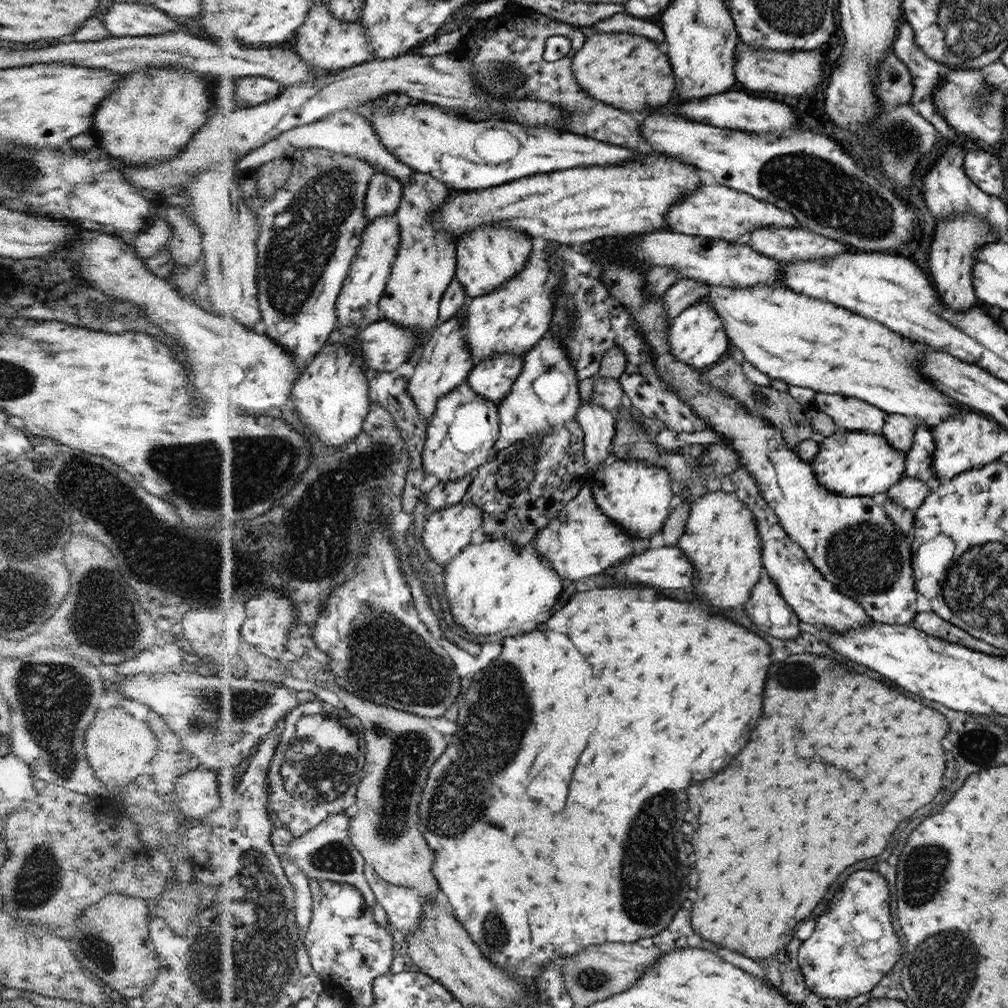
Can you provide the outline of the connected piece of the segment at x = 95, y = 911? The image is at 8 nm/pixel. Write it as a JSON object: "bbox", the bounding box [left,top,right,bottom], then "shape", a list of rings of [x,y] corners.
{"bbox":[69,893,159,1000],"shape":[[[110,893],[99,902],[88,906],[76,921],[76,932],[69,940],[74,956],[83,964],[91,975],[100,978],[110,990],[118,991],[128,1000],[140,997],[157,978],[159,970],[159,955],[149,936],[149,910],[147,903],[130,894]]]}

